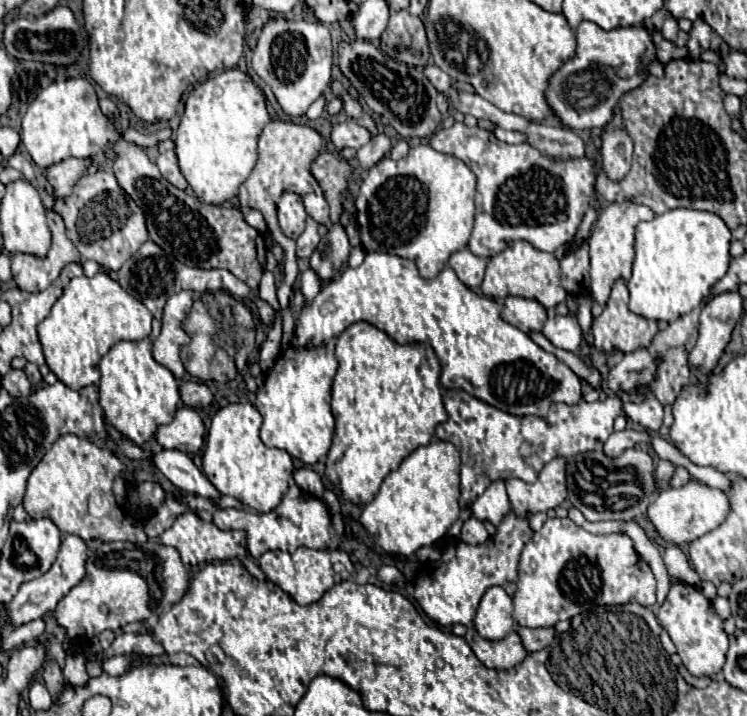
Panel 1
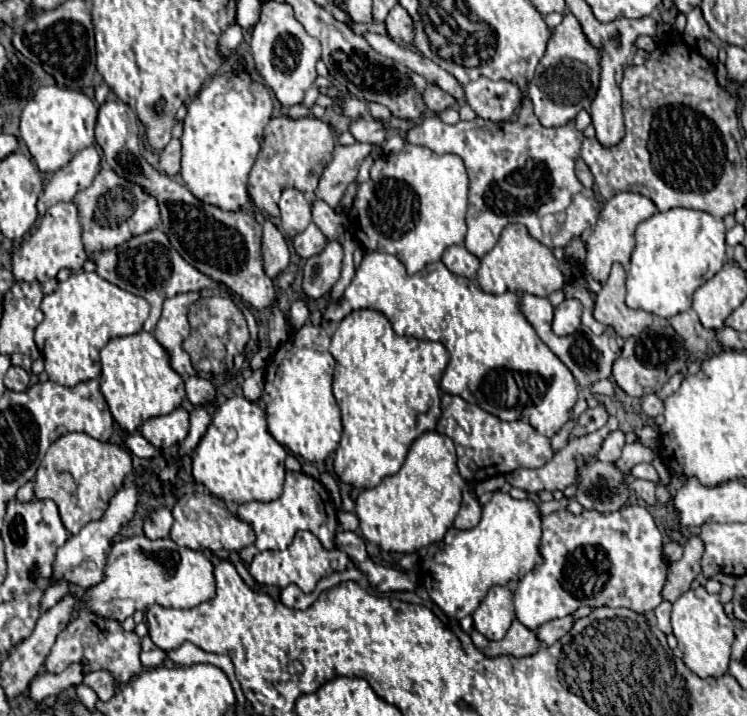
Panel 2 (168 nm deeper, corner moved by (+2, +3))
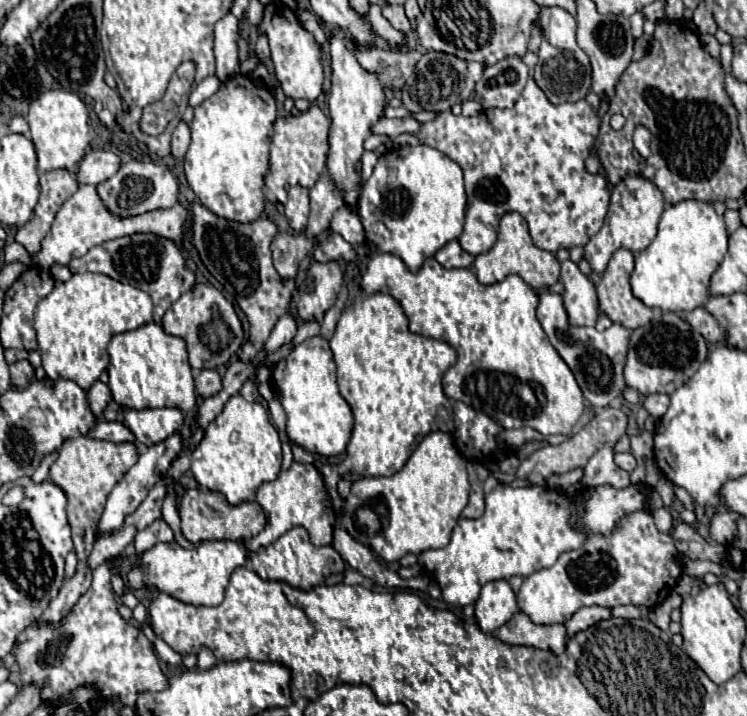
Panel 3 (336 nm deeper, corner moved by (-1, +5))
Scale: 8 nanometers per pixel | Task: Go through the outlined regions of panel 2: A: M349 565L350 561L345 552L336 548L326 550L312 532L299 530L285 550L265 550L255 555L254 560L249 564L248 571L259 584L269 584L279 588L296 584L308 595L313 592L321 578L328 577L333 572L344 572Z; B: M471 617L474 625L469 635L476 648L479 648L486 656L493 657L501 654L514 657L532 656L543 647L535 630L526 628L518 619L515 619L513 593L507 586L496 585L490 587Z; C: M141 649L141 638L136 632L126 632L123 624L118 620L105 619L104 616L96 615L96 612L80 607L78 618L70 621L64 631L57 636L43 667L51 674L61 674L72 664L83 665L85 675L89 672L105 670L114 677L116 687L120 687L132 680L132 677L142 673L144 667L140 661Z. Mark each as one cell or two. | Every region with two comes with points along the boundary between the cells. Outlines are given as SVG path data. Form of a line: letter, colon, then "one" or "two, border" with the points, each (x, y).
A: one
B: two, border (514, 618), (507, 631), (498, 640), (487, 639), (475, 628), (473, 629)
C: one

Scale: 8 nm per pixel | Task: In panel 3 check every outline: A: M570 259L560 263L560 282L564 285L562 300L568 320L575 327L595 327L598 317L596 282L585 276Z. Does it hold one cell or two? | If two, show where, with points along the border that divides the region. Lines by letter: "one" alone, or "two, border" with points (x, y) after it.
A: one

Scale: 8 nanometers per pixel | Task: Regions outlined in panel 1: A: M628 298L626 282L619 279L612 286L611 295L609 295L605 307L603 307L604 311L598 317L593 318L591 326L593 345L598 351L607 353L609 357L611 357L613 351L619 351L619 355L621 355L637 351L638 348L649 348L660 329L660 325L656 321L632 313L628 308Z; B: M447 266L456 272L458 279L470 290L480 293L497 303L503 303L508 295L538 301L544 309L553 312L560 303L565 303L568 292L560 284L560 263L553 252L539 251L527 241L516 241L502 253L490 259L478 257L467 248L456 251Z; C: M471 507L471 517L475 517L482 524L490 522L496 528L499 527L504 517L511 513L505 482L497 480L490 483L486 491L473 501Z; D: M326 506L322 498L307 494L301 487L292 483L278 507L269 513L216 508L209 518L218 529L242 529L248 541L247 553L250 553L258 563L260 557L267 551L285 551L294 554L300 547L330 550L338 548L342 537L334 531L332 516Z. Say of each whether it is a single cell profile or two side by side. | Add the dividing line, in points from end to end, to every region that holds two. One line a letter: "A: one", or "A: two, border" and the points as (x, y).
A: one
B: two, border (489, 259), (484, 269), (484, 276), (479, 288), (480, 292)
C: one
D: one

